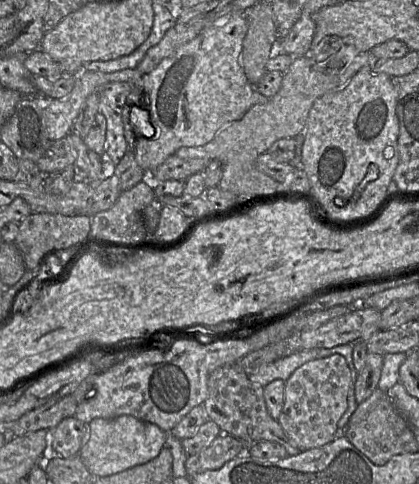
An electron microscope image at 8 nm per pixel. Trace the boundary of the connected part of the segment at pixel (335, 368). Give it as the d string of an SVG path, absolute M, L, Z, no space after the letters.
M340 354L308 361L285 381L284 405L277 421L299 450L321 447L339 434L337 423L348 407L350 382L350 369Z

